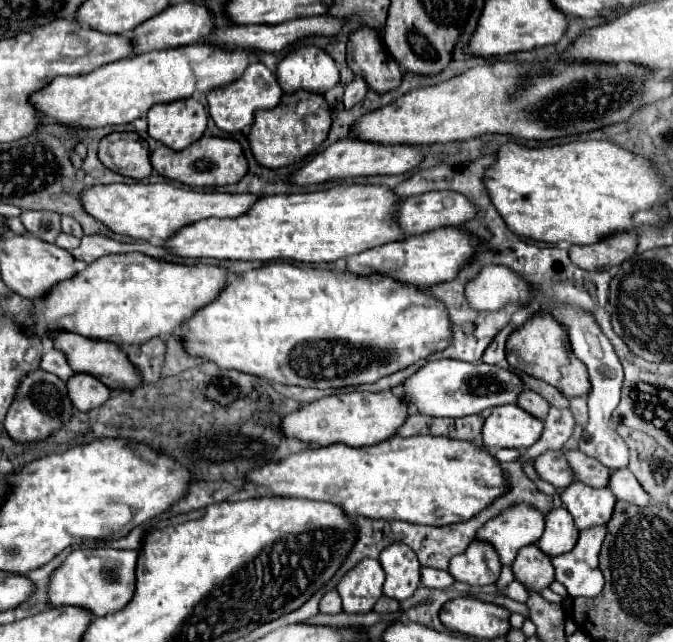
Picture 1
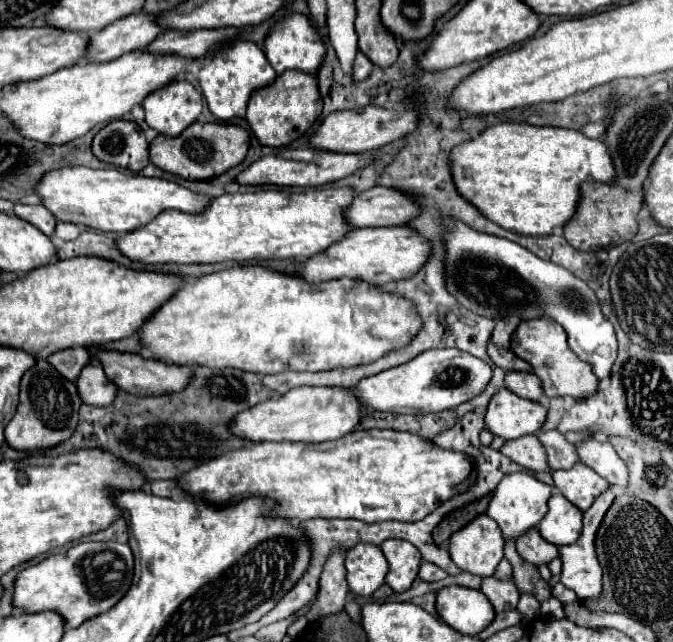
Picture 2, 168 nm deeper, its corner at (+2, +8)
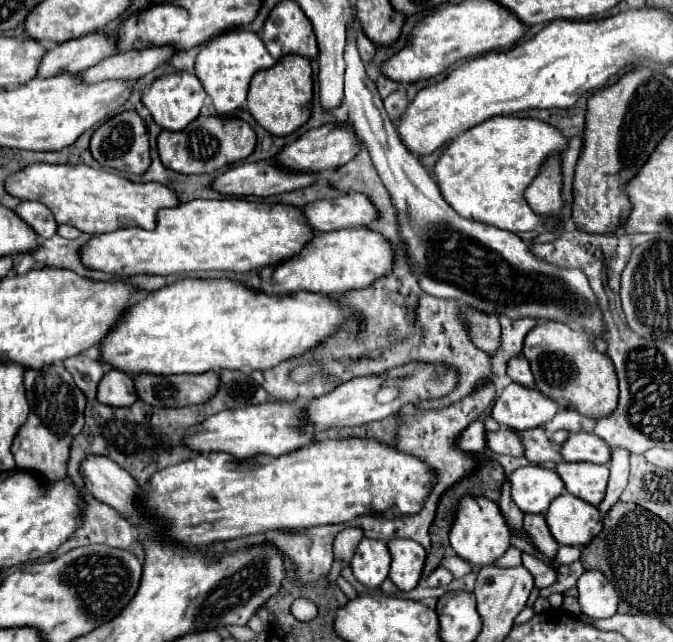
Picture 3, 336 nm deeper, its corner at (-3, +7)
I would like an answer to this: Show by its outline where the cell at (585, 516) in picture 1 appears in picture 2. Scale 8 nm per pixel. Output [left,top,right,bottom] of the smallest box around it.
[552,464,610,512]

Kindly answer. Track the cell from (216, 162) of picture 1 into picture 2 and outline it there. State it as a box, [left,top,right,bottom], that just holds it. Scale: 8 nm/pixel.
[150,122,250,180]

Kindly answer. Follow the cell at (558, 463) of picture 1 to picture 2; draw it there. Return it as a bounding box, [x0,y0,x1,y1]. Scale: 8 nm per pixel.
[500,434,552,472]

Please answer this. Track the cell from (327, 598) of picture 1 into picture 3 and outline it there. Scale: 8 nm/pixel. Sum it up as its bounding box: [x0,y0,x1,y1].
[333,527,363,565]

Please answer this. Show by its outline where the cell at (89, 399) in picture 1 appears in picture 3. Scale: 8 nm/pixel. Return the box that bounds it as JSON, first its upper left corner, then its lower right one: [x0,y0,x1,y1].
[97,371,137,405]

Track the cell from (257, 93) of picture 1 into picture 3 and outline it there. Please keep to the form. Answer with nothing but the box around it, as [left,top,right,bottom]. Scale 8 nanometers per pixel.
[195,29,275,115]

